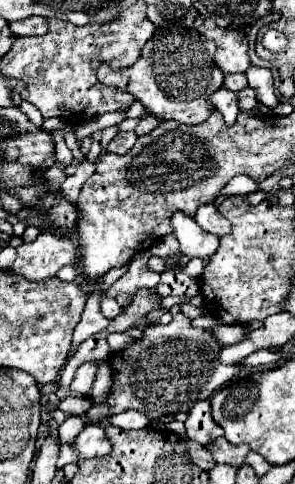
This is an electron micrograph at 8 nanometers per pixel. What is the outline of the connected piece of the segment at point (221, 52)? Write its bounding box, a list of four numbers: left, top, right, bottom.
[195,16,251,74]

